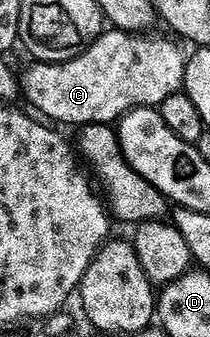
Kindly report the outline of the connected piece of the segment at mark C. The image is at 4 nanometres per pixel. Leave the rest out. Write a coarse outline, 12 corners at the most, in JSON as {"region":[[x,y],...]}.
{"region":[[107,29],[67,63],[32,62],[52,124],[111,125],[184,90],[178,42]]}

